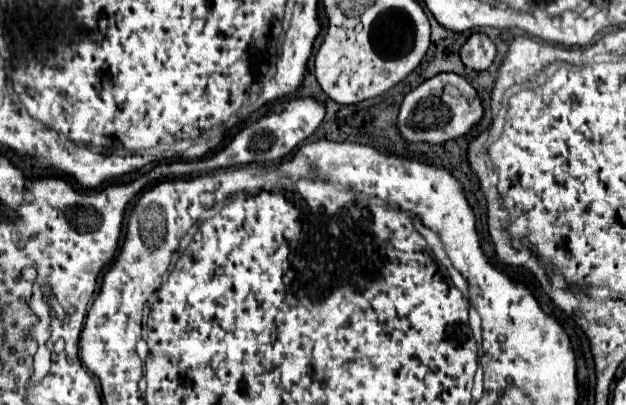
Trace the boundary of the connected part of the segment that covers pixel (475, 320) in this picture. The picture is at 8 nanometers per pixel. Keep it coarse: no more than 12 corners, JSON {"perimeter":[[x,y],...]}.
{"perimeter":[[475,309],[469,311],[470,330],[481,352],[481,317]]}

